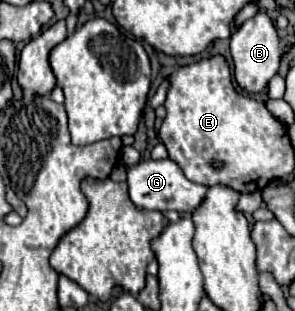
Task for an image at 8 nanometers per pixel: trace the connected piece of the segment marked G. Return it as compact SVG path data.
M142 160L136 166L128 168L128 188L130 200L144 210L176 210L176 212L194 212L194 206L202 202L202 194L206 194L206 186L190 182L180 166L170 160Z

